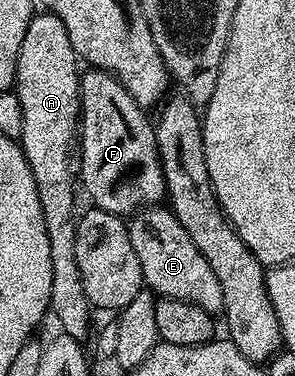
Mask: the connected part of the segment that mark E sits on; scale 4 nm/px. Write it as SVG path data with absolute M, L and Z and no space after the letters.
M148 206L132 215L127 224L129 242L137 253L137 262L141 262L143 283L156 297L169 300L184 300L201 306L201 310L212 314L223 311L221 282L213 274L213 266L205 262L205 254L193 246L193 238L177 222L167 206Z

